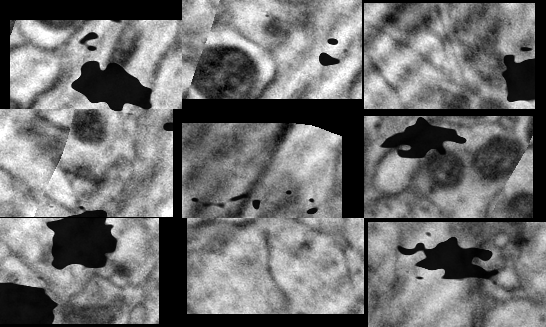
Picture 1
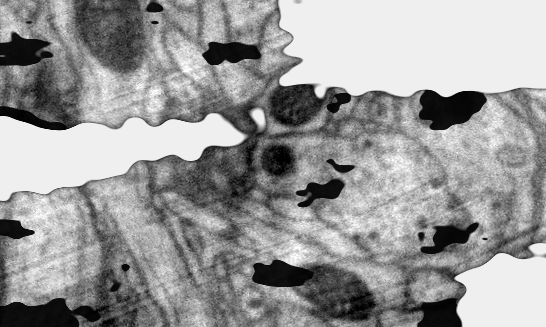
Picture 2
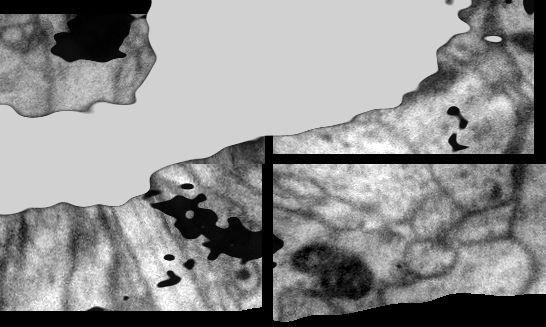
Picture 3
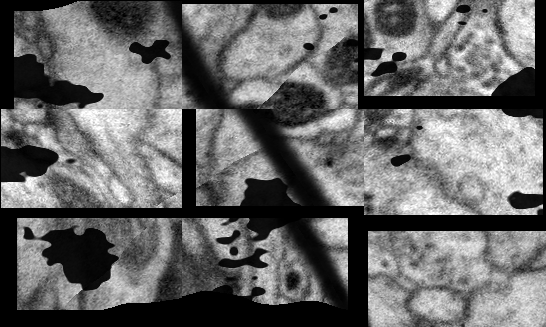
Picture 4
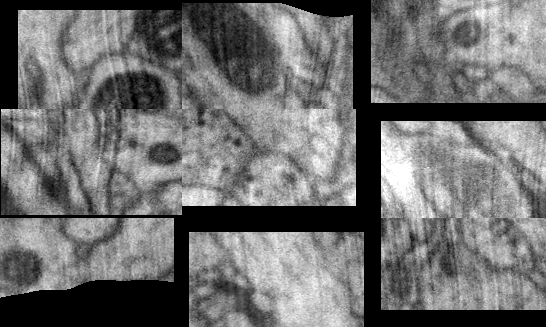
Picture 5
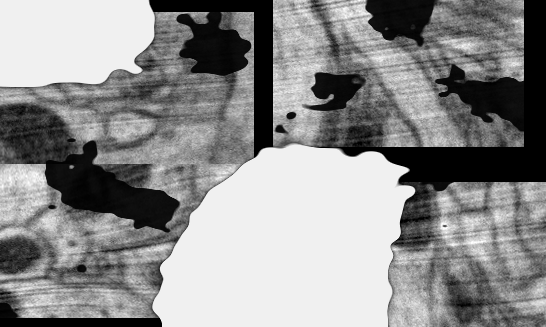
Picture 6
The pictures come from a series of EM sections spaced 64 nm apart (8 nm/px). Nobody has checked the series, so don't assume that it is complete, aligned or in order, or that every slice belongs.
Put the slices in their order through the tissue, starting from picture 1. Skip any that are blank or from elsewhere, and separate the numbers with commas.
1, 4, 5, 3, 2, 6

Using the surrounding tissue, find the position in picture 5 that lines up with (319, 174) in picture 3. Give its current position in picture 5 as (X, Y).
(518, 53)

